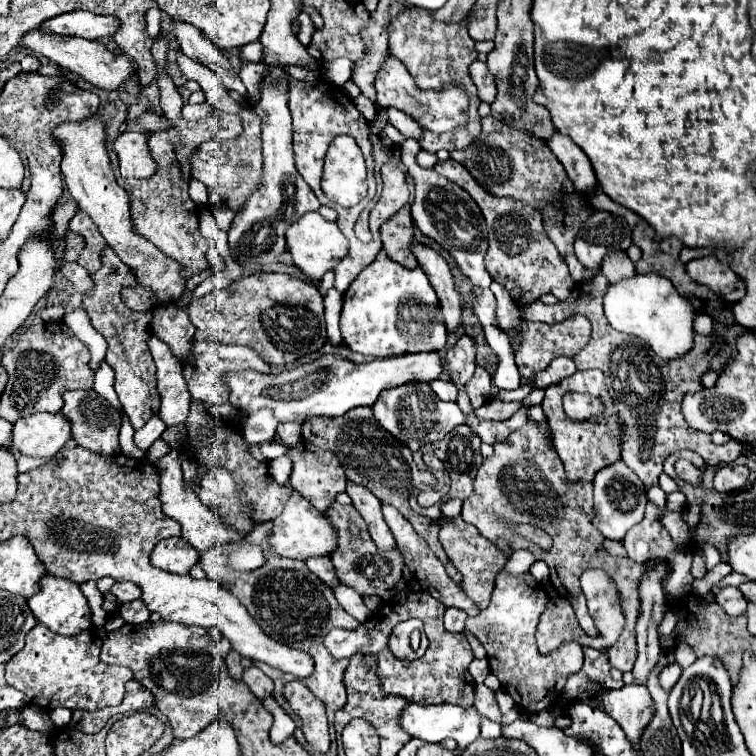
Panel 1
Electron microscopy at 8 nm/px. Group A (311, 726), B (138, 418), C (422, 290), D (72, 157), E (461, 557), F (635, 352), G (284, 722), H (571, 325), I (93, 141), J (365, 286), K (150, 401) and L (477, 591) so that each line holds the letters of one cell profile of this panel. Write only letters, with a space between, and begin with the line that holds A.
A
B K
C J
D I
E L
F
G
H

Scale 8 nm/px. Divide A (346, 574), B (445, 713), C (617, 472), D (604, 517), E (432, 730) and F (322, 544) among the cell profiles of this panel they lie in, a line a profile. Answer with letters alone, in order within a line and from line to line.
A
B E
C D
F

